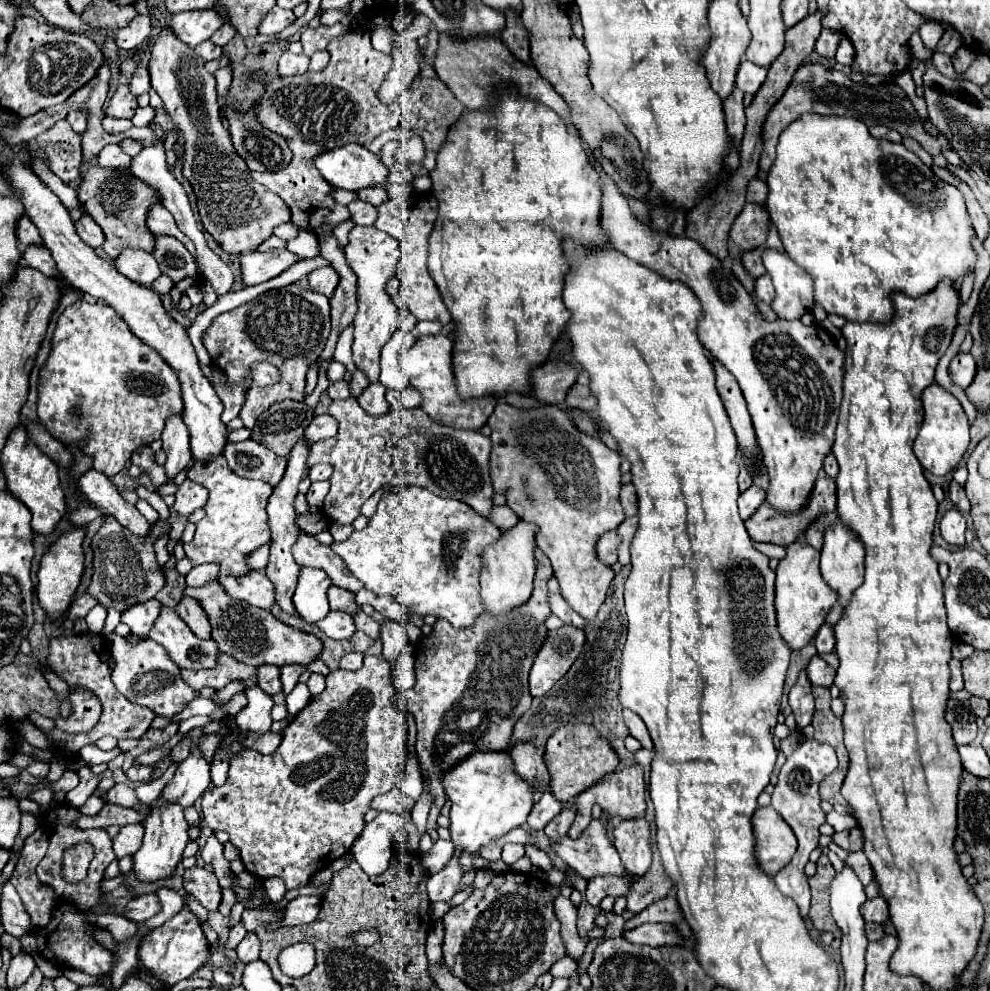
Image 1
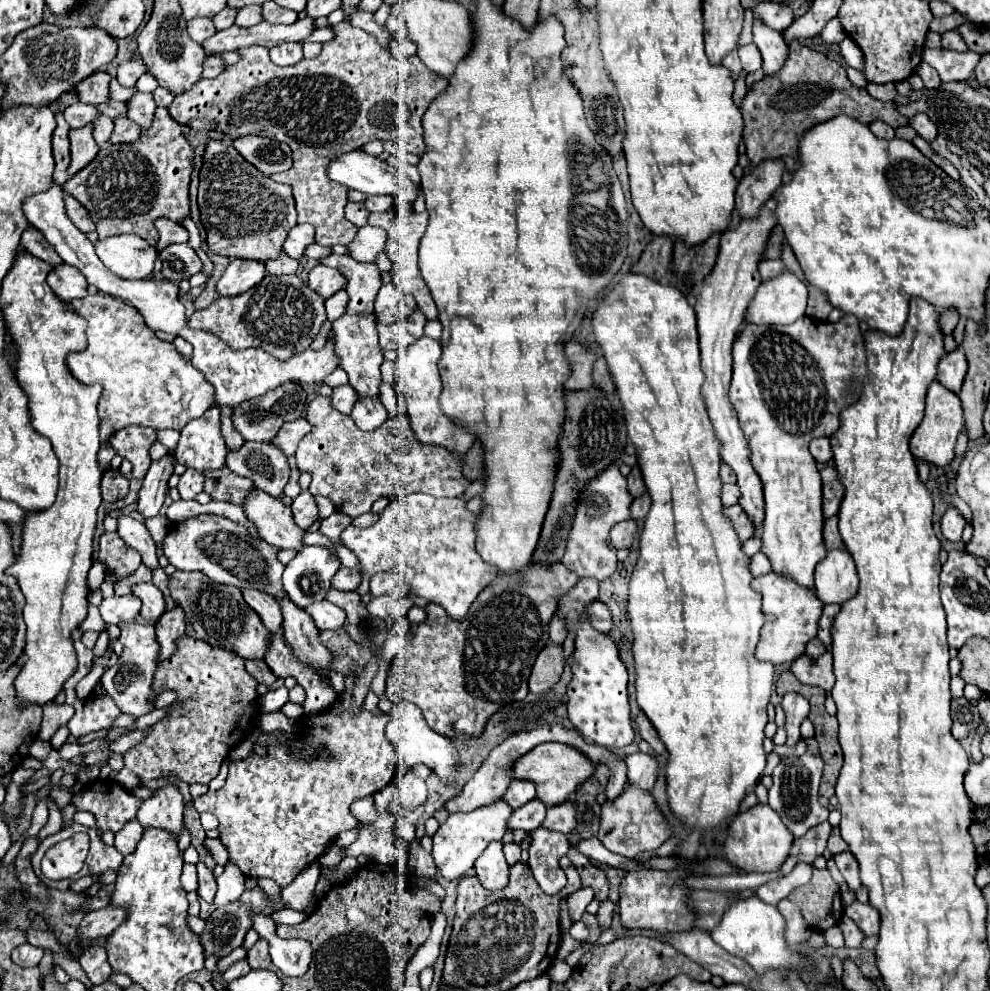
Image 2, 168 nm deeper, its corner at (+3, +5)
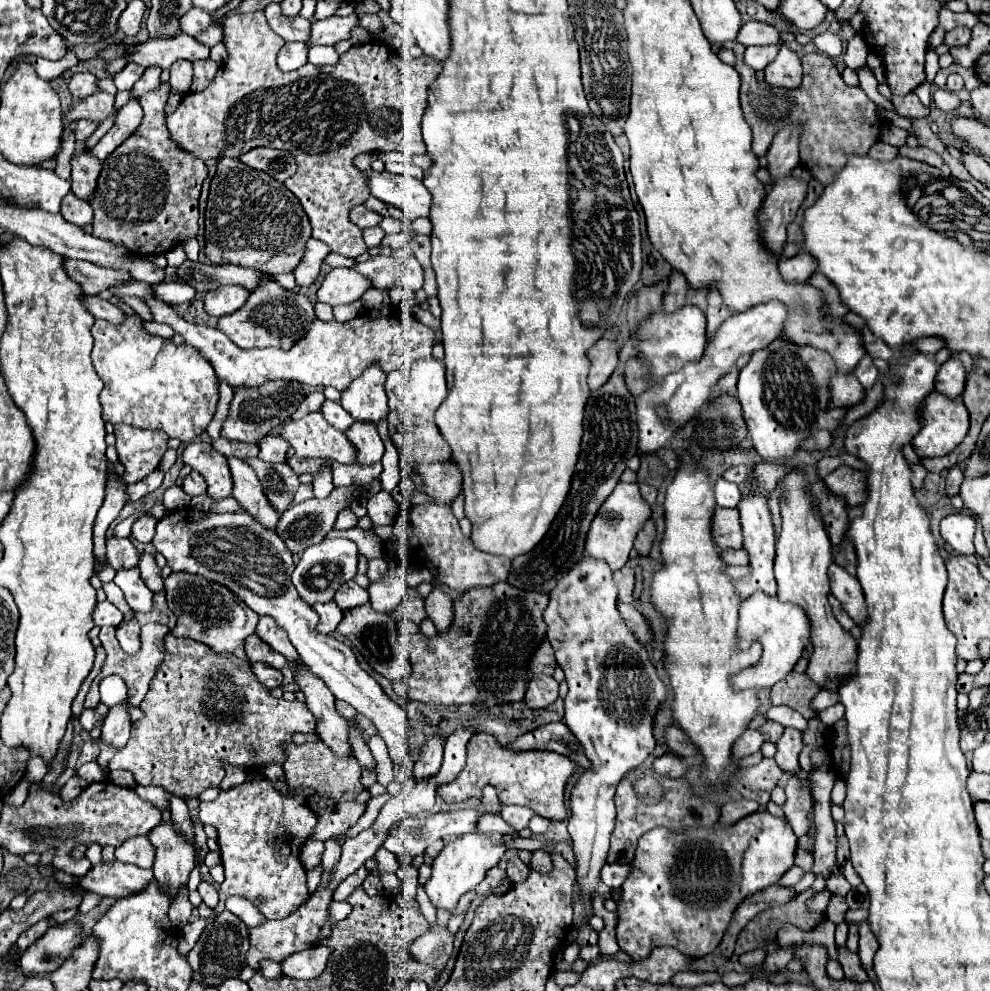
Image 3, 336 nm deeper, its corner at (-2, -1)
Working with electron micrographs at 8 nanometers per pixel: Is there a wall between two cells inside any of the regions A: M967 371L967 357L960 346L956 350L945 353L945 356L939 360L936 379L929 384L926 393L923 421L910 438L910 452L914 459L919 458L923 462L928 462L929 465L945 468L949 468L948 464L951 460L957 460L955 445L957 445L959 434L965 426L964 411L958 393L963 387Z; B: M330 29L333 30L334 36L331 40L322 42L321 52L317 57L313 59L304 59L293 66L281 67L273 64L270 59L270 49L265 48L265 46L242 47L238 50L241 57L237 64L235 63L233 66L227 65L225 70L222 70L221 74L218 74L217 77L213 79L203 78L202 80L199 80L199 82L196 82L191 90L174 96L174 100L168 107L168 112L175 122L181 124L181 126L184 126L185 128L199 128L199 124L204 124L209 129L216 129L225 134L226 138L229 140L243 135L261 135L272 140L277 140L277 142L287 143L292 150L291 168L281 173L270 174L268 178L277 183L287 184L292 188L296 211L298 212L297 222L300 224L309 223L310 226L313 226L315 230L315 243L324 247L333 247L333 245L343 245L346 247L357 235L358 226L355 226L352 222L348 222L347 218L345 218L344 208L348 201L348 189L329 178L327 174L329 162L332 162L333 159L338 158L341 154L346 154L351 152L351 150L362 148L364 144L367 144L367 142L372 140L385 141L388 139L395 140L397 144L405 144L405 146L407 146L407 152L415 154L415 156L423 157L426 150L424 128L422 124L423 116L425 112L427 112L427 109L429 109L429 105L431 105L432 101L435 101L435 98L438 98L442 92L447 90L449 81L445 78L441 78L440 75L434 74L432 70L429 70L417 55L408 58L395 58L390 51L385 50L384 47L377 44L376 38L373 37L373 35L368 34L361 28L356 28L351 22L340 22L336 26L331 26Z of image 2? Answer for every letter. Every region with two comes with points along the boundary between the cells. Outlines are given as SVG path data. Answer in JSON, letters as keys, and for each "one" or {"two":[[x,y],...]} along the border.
{"A":{"two":[[935,379],[946,387],[957,394]]},"B":"one"}

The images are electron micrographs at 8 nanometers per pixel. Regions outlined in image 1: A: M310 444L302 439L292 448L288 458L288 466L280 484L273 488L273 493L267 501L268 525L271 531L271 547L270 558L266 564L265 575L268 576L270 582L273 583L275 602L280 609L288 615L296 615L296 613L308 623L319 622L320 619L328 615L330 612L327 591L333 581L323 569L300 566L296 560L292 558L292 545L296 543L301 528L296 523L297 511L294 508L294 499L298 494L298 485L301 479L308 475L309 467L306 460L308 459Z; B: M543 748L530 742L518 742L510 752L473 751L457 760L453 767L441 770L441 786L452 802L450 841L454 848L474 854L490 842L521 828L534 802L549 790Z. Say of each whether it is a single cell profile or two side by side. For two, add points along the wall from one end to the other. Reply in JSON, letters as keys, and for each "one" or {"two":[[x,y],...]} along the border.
{"A":{"two":[[301,566],[296,575],[292,595],[292,601],[297,612]]},"B":{"two":[[509,752],[514,773],[522,781],[532,785],[532,799],[534,801]]}}

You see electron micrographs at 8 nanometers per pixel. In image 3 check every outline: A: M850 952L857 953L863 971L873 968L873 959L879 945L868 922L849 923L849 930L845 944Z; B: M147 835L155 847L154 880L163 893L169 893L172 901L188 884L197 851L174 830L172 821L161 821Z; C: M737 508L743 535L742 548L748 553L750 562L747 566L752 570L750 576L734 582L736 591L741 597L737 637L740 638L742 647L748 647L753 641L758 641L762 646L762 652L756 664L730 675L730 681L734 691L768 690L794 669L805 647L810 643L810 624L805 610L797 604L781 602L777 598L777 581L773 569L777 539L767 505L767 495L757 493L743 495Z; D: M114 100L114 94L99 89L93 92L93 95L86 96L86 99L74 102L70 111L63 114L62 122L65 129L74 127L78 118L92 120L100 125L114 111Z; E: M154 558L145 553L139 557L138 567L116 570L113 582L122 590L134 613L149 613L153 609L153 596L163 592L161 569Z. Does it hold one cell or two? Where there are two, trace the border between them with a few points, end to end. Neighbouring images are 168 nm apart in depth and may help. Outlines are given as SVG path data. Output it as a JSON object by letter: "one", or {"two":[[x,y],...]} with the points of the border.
{"A":{"two":[[857,923],[858,938],[857,953]]},"B":"one","C":{"two":[[776,596],[756,590],[741,601]]},"D":"one","E":{"two":[[138,567],[142,581],[154,593]]}}

